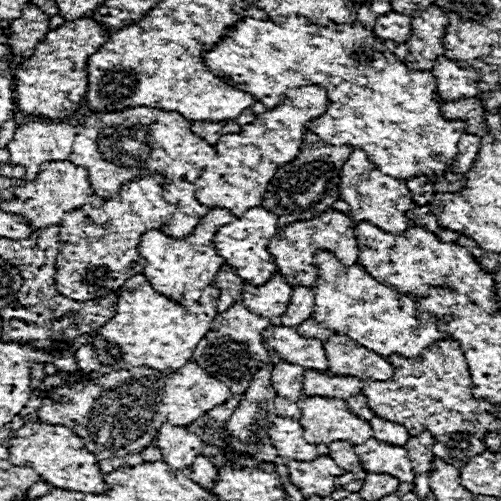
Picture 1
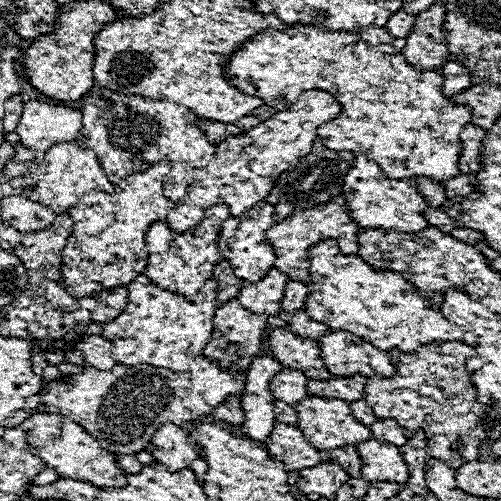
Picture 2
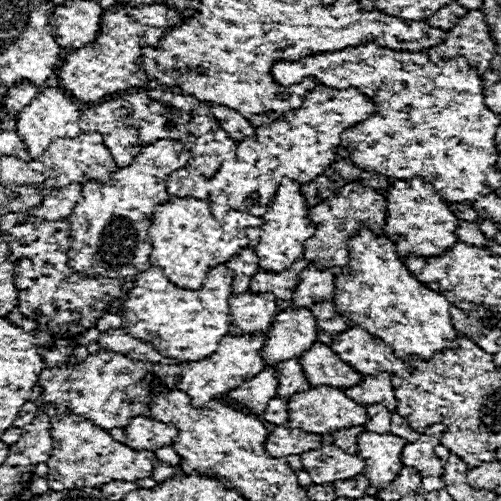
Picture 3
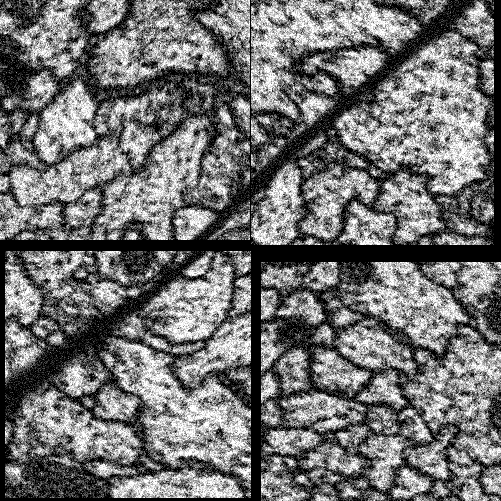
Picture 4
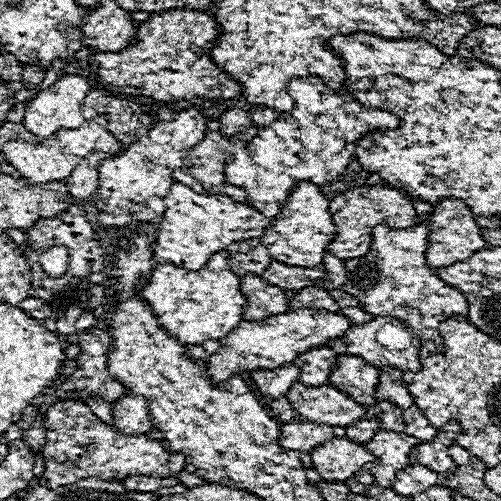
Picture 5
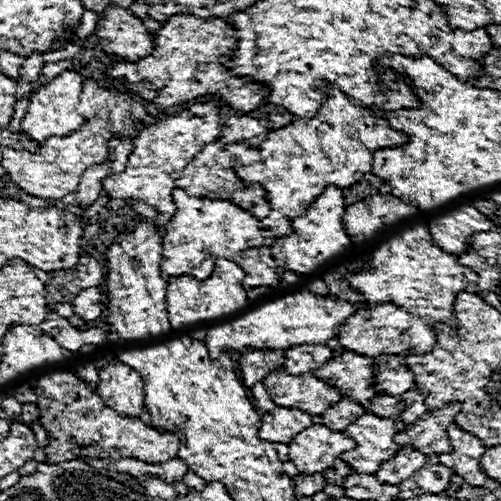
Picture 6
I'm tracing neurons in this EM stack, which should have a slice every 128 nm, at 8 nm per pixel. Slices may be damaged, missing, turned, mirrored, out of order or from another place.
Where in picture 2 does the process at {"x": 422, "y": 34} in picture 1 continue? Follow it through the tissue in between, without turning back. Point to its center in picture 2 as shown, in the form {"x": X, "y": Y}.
{"x": 426, "y": 46}

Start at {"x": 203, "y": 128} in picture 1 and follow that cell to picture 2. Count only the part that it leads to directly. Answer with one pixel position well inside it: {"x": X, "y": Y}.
{"x": 218, "y": 132}

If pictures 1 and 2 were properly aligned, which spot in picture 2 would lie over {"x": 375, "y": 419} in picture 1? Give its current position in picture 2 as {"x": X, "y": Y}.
{"x": 374, "y": 423}

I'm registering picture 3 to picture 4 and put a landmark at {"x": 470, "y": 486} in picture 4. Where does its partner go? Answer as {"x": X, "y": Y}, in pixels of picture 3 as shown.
{"x": 460, "y": 482}

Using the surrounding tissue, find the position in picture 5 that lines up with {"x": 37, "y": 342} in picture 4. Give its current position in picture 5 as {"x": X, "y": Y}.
{"x": 19, "y": 324}

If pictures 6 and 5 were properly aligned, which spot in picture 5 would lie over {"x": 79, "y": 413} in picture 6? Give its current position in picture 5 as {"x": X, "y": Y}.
{"x": 82, "y": 433}

